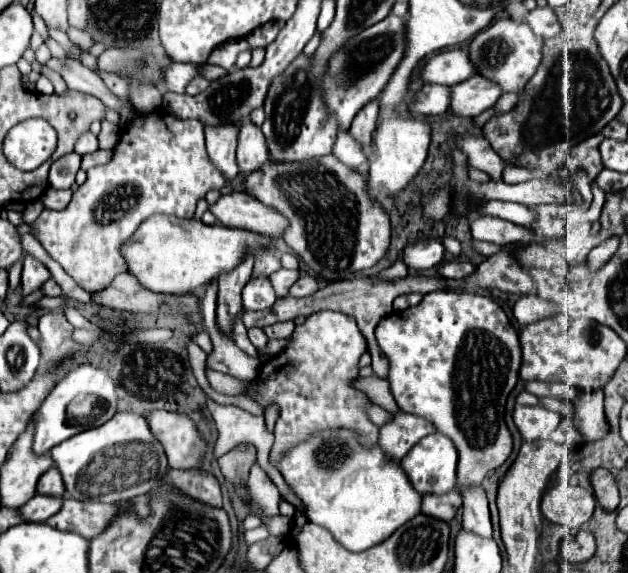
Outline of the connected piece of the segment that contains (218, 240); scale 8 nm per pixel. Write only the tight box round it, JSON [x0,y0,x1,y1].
[121,216,275,294]

